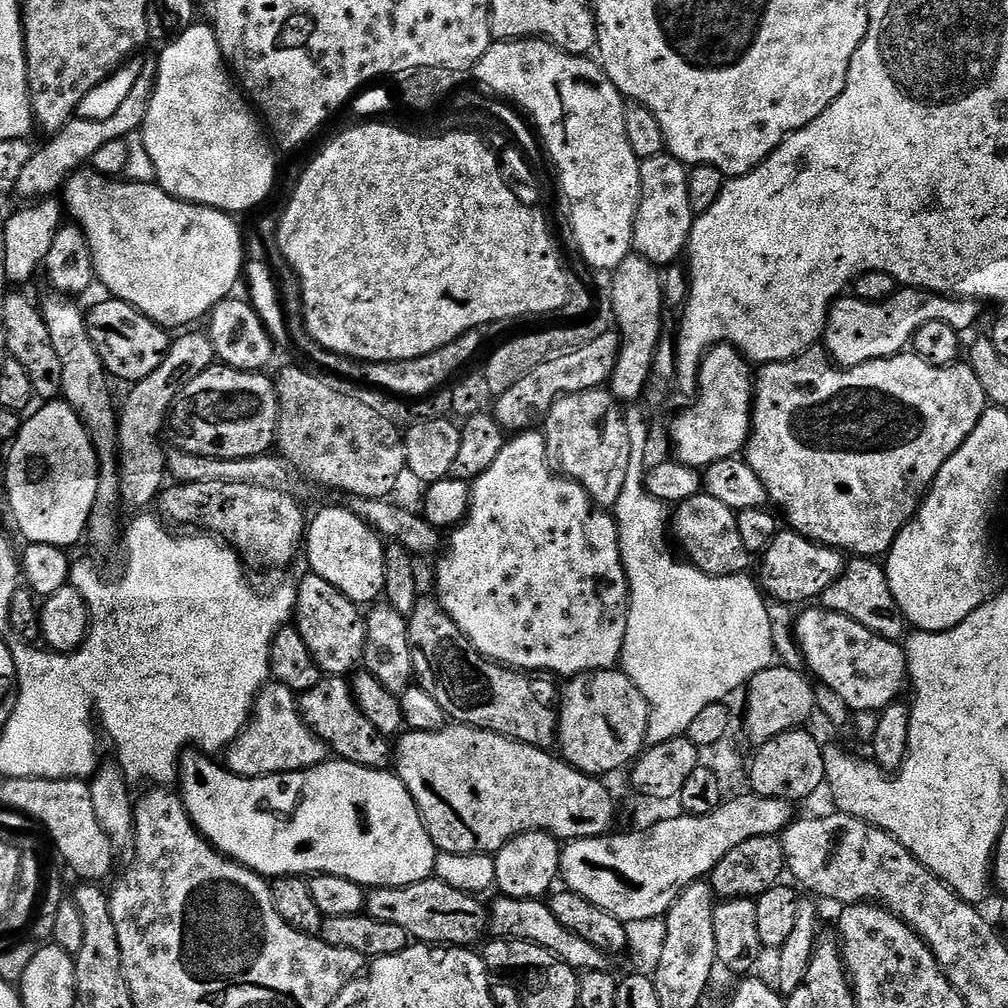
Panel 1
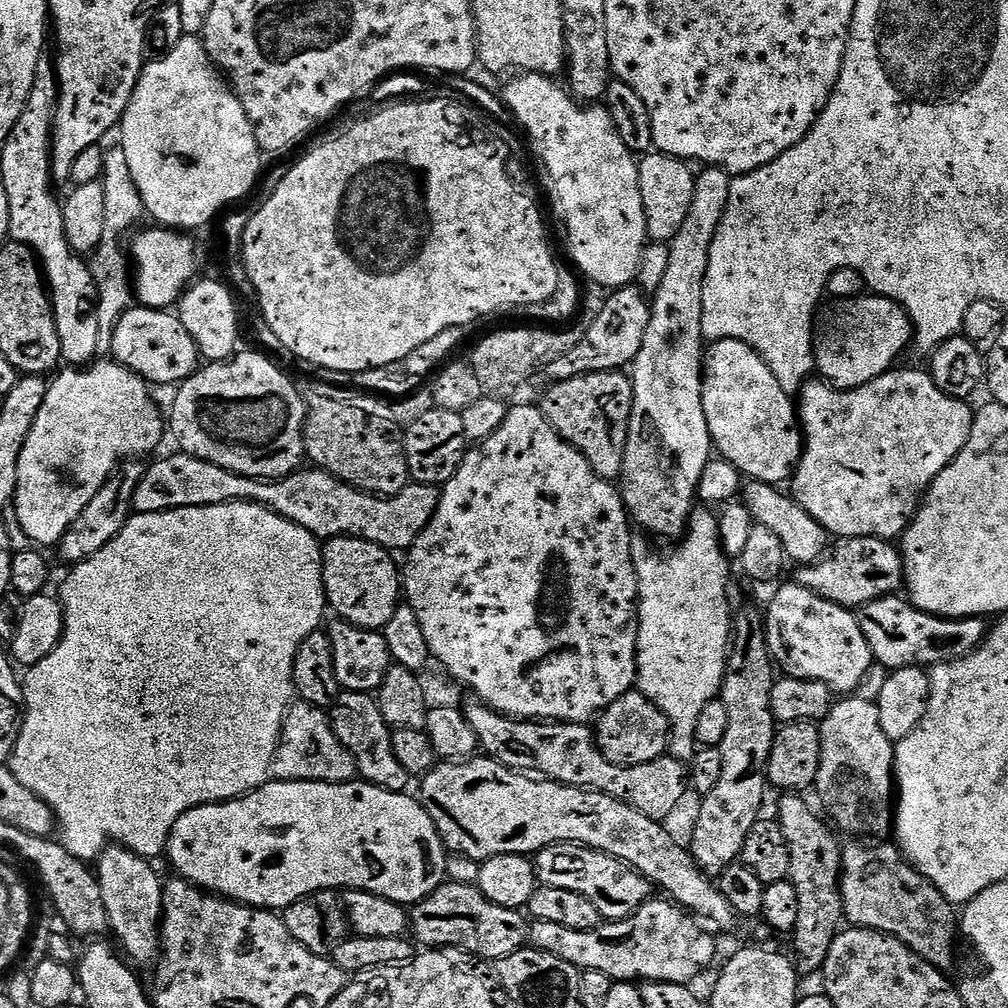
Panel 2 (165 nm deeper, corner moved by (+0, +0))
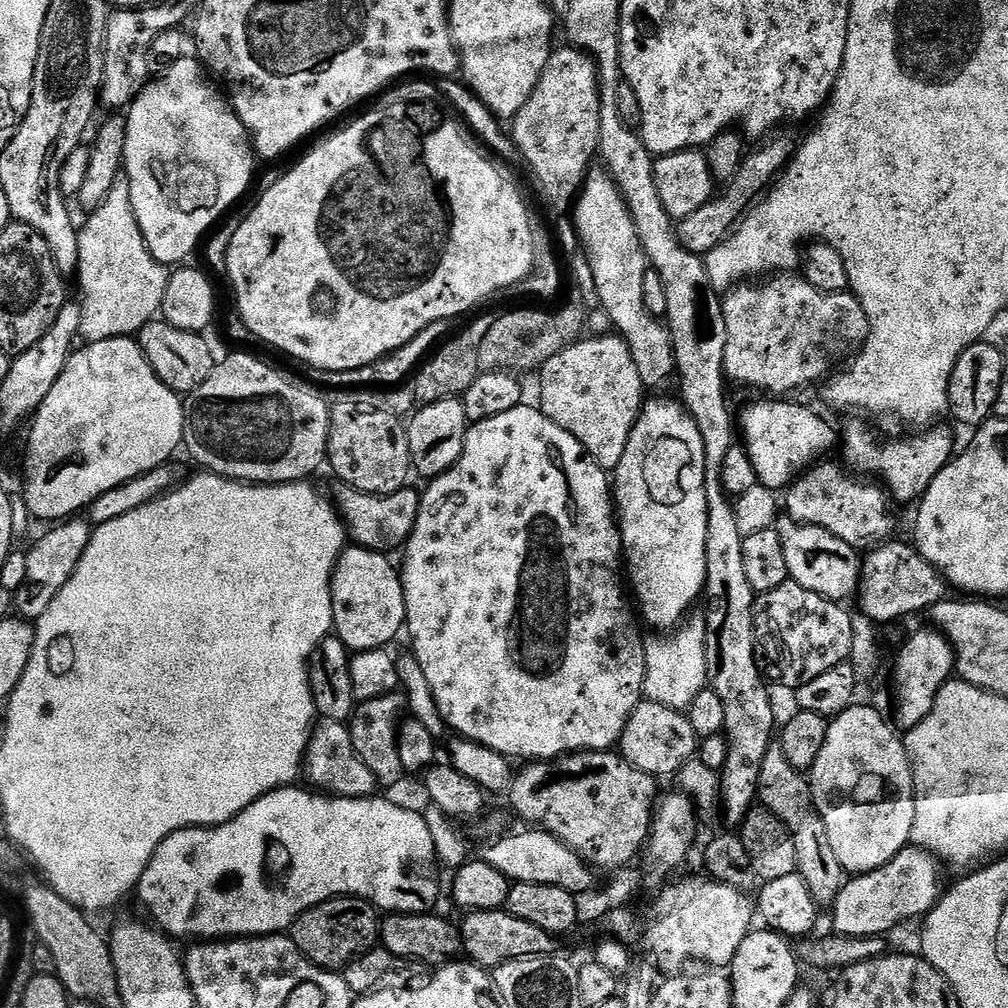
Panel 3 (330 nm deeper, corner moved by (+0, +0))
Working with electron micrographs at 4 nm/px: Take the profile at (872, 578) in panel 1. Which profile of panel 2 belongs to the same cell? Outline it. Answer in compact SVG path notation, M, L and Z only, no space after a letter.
M900 594L866 602L855 609L855 614L858 626L862 626L862 634L866 634L866 642L870 642L873 661L877 665L885 664L888 670L960 660L963 656L969 656L982 643L990 627L987 619L978 616L955 620L949 616L923 612Z

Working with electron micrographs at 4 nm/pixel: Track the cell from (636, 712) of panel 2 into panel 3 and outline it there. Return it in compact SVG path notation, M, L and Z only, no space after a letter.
M641 702L632 711L632 717L626 722L624 733L620 735L619 755L629 760L635 768L646 774L663 778L675 777L696 755L698 737L694 726L690 726L683 711L667 708L661 704Z

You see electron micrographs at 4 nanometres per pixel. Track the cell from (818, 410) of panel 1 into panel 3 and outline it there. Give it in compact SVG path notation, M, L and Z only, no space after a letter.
M852 424L848 429L842 432L842 444L844 440L844 460L853 473L867 474L872 478L879 478L886 485L887 491L890 493L891 499L897 505L908 504L919 501L924 495L925 490L930 486L930 482L934 482L934 478L938 473L948 465L949 460L953 459L953 433L947 428L936 428L940 426L932 426L927 430L921 431L919 434L912 434L909 440L896 440L893 444L879 444L876 436L864 424Z

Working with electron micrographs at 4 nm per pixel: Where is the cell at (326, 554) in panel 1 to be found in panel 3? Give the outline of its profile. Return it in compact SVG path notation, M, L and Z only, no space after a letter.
M348 546L336 561L332 572L332 627L335 635L348 647L349 653L388 648L391 640L405 631L408 615L400 568L388 559L382 552Z

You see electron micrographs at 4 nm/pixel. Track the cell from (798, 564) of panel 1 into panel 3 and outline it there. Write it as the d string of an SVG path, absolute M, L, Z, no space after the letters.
M885 542L863 557L858 589L859 611L869 616L877 625L904 620L915 612L927 613L938 602L949 599L950 585L938 569L930 566L926 558L911 543Z

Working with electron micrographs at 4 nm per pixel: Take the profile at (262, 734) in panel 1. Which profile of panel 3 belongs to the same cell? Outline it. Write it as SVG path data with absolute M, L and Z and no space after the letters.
M321 719L313 727L302 772L306 780L308 776L309 785L317 784L312 786L334 796L372 798L377 795L378 785L374 774L370 774L370 766L366 766L362 758L358 758L358 750L354 750L349 725L339 720Z

